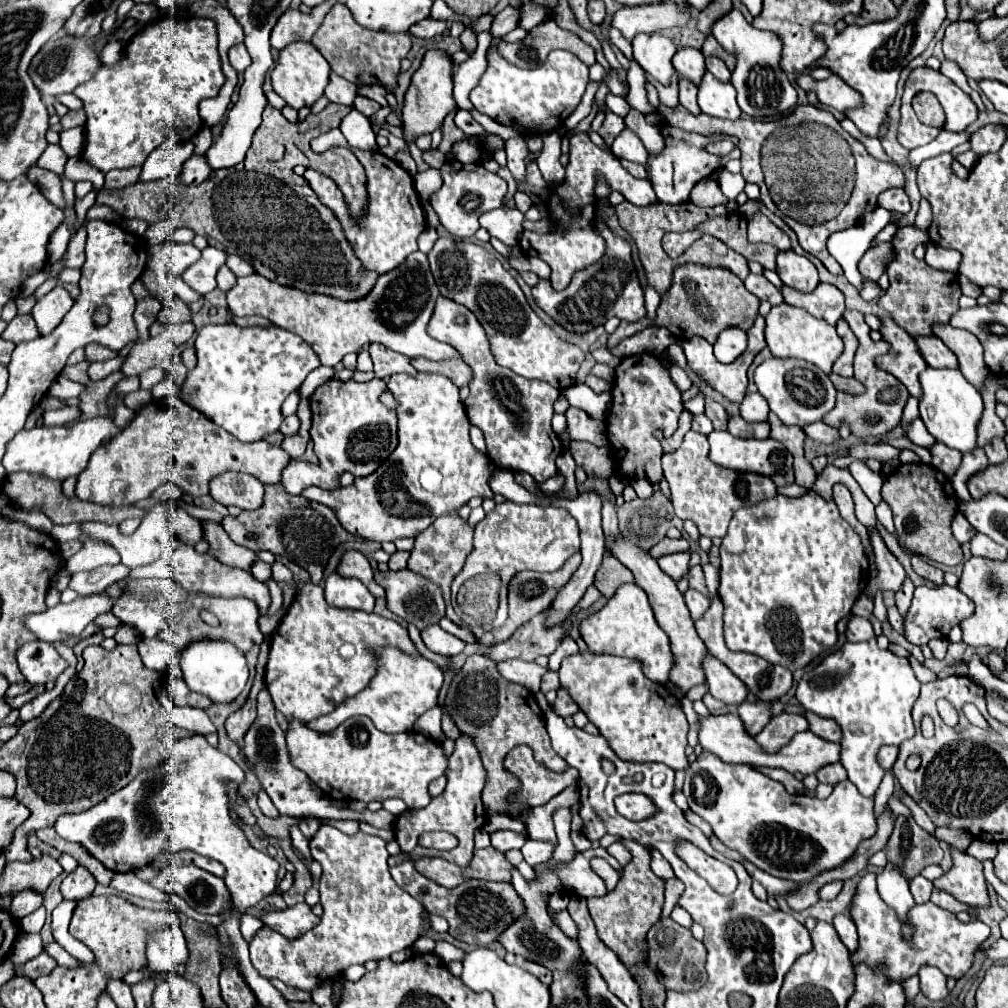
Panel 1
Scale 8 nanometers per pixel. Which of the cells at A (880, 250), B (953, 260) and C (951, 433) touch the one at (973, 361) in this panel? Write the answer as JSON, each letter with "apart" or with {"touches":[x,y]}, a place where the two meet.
{"A":"apart","B":"apart","C":{"touches":[968,380]}}

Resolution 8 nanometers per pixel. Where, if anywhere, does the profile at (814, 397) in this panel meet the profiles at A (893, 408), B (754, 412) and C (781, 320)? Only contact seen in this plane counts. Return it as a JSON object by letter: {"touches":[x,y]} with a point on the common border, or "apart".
{"A":{"touches":[834,405]},"B":{"touches":[765,400]},"C":{"touches":[803,360]}}

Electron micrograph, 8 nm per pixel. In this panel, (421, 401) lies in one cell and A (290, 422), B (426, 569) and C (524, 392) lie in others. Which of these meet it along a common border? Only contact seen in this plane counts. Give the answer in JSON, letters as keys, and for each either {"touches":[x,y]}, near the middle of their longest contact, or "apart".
{"A":"apart","B":{"touches":[435,519]},"C":{"touches":[465,413]}}

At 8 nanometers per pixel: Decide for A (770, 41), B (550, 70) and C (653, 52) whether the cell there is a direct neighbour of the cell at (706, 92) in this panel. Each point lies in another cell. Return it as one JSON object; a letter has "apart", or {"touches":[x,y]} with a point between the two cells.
{"A":{"touches":[736,98]},"B":"apart","C":"apart"}

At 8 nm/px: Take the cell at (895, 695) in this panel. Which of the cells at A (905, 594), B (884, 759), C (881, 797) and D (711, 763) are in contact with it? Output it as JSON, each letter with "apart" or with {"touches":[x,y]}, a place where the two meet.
{"A":"apart","B":{"touches":[877,753]},"C":{"touches":[880,782]},"D":{"touches":[859,790]}}

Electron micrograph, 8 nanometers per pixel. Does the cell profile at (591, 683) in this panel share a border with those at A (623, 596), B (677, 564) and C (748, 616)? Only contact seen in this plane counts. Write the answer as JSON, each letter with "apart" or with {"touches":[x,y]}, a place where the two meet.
{"A":{"touches":[628,658]},"B":"apart","C":"apart"}

